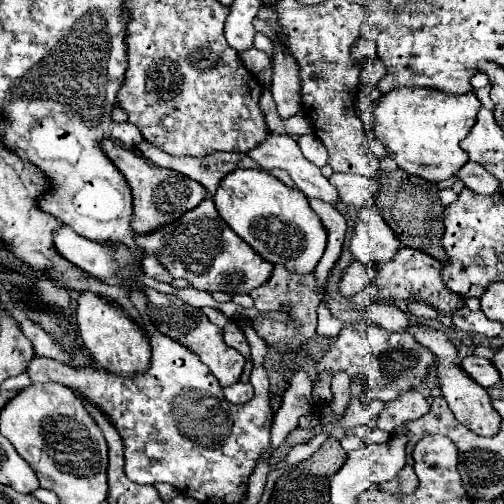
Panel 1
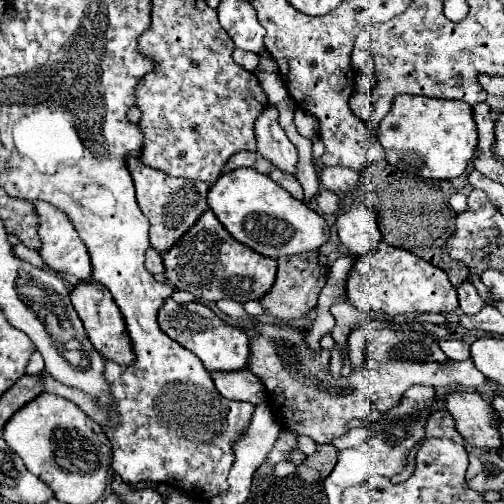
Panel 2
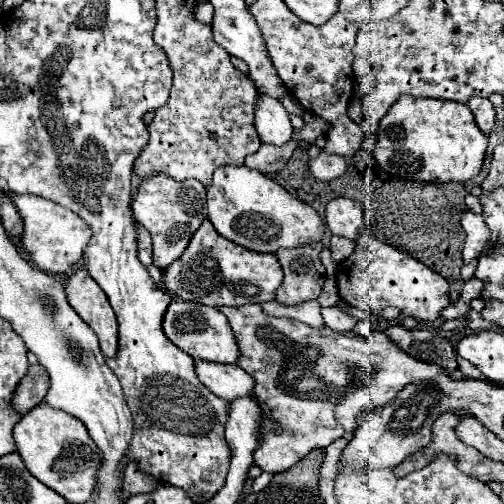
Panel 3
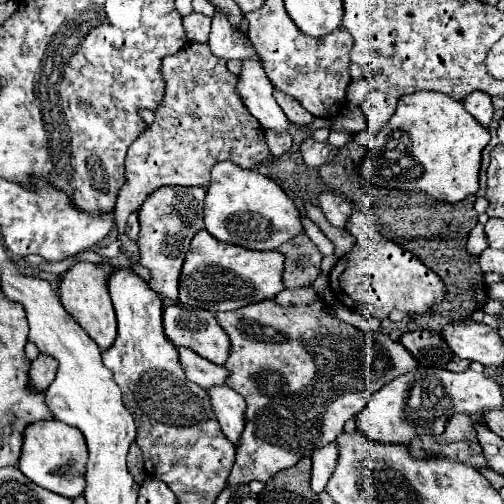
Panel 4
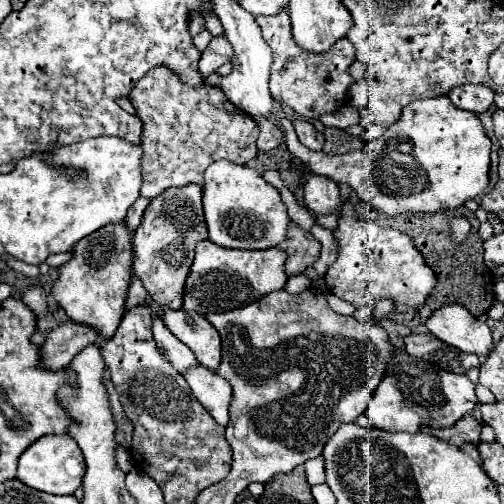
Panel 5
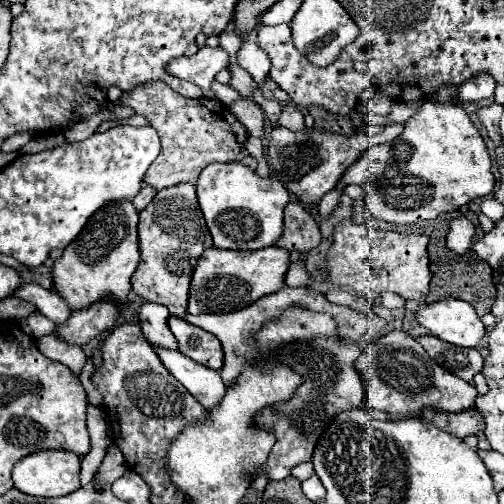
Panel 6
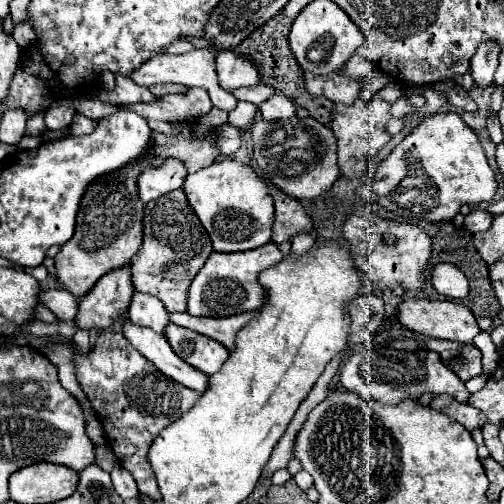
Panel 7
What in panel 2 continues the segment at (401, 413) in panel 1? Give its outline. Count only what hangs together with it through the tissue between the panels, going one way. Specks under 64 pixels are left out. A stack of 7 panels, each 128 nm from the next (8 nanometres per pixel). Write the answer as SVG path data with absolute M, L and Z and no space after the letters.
M218 300L218 312L232 324L240 324L242 328L254 328L256 338L250 342L250 362L248 370L252 370L266 386L272 408L276 416L280 416L284 428L294 430L300 436L310 436L318 444L328 444L336 436L342 436L352 418L366 418L370 410L378 410L386 414L394 406L400 404L404 392L414 384L426 386L452 386L460 384L466 388L478 388L488 382L488 378L474 366L474 362L462 360L446 360L442 364L412 364L412 362L388 362L388 364L364 364L360 372L352 372L346 378L332 378L328 370L330 352L320 350L318 358L312 358L310 350L304 344L304 334L294 330L292 326L276 326L276 324L256 324L250 326L248 314L244 312L240 302L234 300Z

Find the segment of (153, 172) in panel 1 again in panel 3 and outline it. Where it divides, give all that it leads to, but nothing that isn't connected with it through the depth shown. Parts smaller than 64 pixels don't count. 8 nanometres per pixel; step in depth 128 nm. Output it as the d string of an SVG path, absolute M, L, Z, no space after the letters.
M154 174L142 180L136 188L132 202L136 222L142 224L154 242L154 266L164 270L168 264L178 260L186 250L192 234L206 220L206 188L198 180L174 180L164 174Z

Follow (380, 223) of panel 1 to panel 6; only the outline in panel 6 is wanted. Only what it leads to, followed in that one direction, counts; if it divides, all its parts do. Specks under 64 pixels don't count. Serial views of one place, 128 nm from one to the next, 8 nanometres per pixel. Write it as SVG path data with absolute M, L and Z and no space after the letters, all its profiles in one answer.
M394 124L378 136L356 132L350 138L316 128L308 128L308 132L288 132L284 128L272 128L268 136L268 164L272 168L272 178L282 182L292 194L296 194L302 204L318 204L320 198L336 186L336 182L344 174L344 168L348 168L348 164L352 164L356 156L360 156L360 152L368 150L372 144L394 140L402 132L402 128L404 124Z

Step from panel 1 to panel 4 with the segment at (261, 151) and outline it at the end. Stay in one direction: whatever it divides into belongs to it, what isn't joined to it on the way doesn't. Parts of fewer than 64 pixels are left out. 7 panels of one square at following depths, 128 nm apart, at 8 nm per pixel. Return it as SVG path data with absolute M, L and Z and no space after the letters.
M260 60L244 62L240 84L238 84L240 98L244 100L244 106L248 108L248 112L260 122L264 130L286 132L290 128L290 120L274 100L272 96L274 88L262 66L264 64Z

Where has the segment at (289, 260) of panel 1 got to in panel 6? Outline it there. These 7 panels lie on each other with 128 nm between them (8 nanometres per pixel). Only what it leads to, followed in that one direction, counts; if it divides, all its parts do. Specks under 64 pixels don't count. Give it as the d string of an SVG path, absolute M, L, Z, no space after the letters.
M242 162L210 164L202 170L196 182L196 192L216 248L260 250L278 242L282 234L284 206L290 202L288 190L278 180L260 178Z

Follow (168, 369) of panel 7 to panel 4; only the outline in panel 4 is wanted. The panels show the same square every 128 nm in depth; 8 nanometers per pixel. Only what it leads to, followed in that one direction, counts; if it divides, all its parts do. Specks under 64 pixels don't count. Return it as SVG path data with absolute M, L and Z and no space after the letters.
M230 386L224 388L210 388L208 390L216 418L222 426L224 436L238 446L244 430L244 410L246 410L246 400L234 392Z

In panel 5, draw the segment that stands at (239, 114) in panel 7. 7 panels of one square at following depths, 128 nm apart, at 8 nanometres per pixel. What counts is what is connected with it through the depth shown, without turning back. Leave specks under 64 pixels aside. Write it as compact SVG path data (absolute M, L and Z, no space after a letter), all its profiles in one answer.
M262 118L256 120L258 128L260 128L260 136L258 136L258 150L262 152L270 152L274 148L278 148L284 140L284 132L280 126L276 126L272 120L268 118Z

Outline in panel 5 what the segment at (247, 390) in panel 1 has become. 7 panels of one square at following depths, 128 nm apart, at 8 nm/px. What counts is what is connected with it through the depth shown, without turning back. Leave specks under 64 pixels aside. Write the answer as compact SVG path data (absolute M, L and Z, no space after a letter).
M160 318L154 320L154 340L160 348L160 352L172 362L172 366L180 372L180 374L186 374L190 368L194 366L200 366L194 352L182 344L164 324Z

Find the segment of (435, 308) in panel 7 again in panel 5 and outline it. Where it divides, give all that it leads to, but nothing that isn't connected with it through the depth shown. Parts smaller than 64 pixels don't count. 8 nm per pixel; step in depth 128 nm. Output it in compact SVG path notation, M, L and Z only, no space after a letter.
M446 304L438 308L426 322L426 328L442 342L462 352L486 358L494 350L490 326L476 320L464 306Z

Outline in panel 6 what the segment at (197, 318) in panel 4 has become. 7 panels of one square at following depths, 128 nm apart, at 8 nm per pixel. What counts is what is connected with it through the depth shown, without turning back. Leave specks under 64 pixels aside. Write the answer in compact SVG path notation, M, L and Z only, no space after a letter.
M176 316L168 318L168 326L180 344L182 354L192 358L194 362L200 362L206 368L212 368L212 370L222 368L224 352L222 352L220 340L214 334L198 326L192 326L184 318L176 318Z

